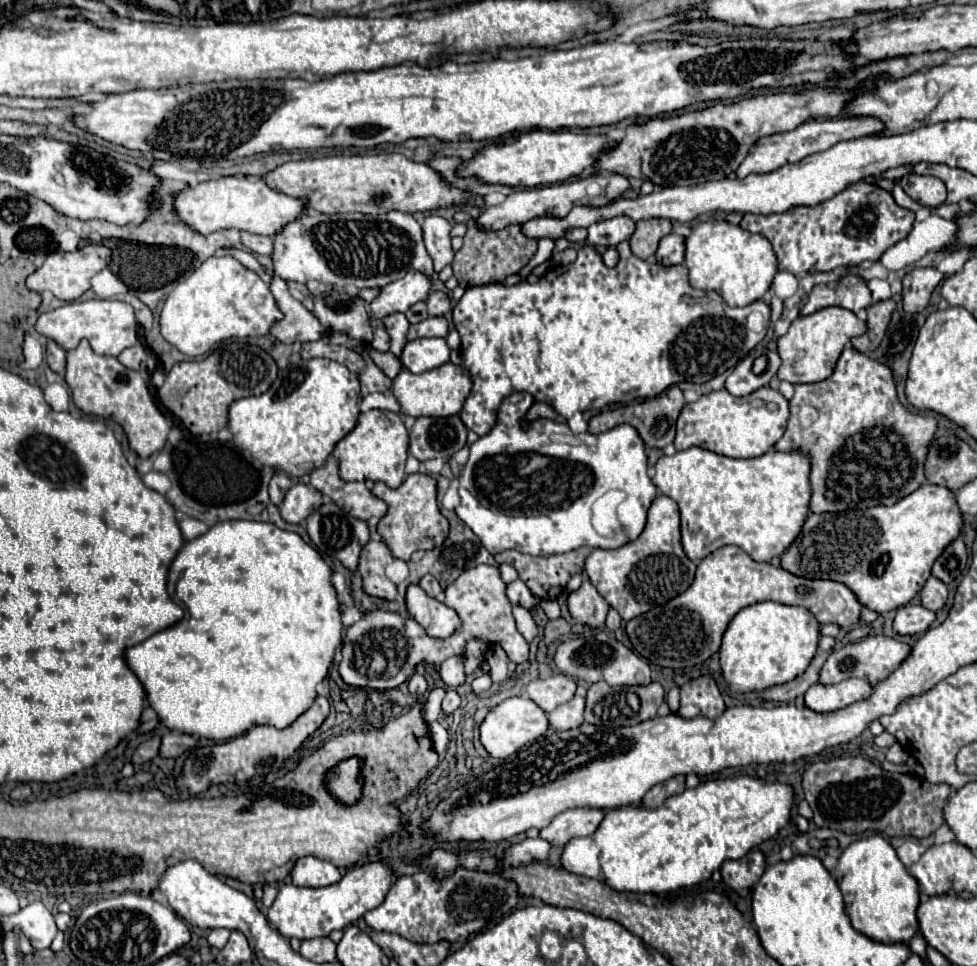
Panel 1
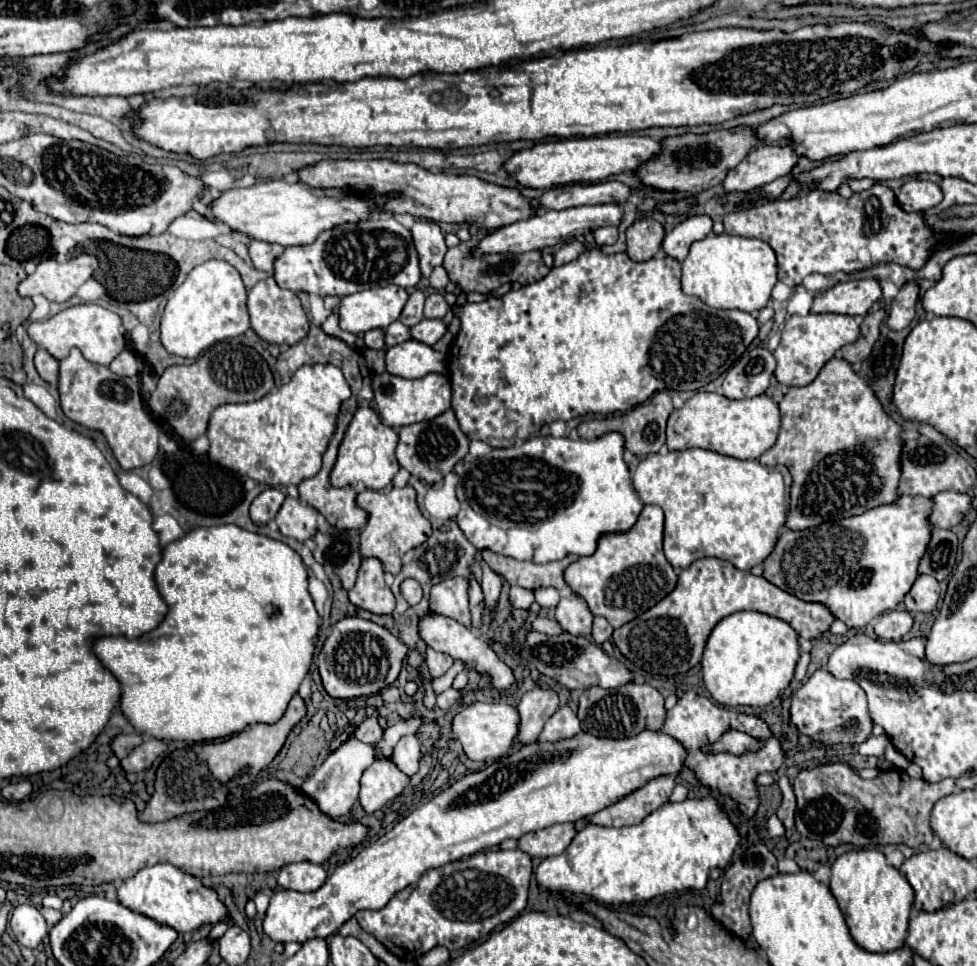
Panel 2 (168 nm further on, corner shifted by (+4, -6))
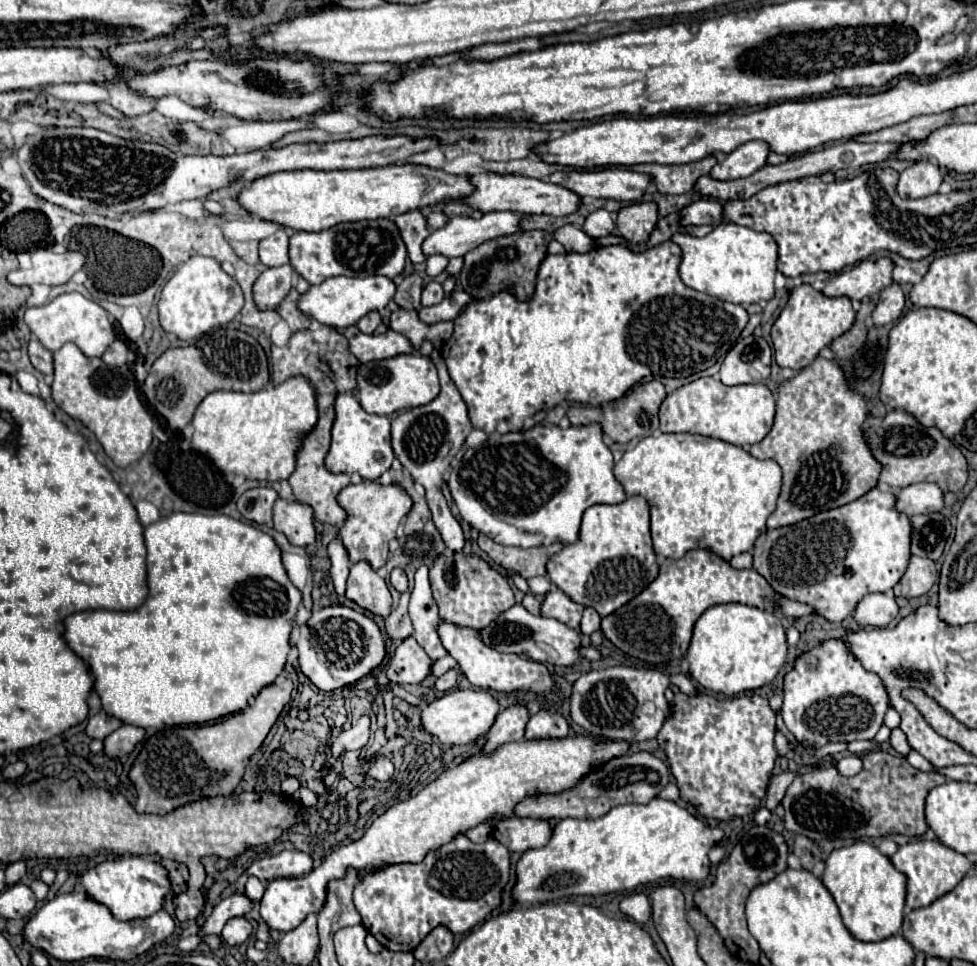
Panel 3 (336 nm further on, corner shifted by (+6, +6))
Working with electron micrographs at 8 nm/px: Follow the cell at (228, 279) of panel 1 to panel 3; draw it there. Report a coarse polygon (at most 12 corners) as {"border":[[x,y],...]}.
{"border":[[213,257],[175,269],[157,309],[192,341],[227,325],[243,291]]}

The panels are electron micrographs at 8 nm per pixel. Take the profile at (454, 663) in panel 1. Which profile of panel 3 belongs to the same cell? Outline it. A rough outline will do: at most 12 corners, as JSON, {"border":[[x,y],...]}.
{"border":[[427,567],[415,571],[409,601],[413,637],[435,661],[447,655]]}

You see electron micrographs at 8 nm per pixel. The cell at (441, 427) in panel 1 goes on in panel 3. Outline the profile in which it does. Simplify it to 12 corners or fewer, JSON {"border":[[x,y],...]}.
{"border":[[441,353],[441,393],[391,419],[395,457],[423,485],[451,551],[465,537],[441,493],[473,431]]}

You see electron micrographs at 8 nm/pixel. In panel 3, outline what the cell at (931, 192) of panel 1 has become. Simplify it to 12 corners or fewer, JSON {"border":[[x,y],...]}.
{"border":[[929,159],[901,173],[899,197],[937,193],[943,175]]}

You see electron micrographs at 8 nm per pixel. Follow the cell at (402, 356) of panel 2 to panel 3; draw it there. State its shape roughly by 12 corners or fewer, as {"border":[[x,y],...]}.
{"border":[[355,325],[345,329],[349,351],[359,363],[413,353],[397,331],[363,335]]}

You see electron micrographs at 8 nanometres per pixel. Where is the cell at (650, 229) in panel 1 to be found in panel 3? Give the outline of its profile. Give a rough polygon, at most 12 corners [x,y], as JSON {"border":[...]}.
{"border":[[641,201],[617,213],[617,231],[645,243],[657,223],[657,205]]}

